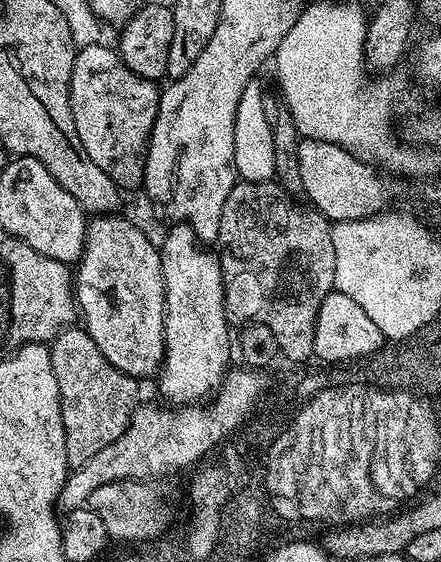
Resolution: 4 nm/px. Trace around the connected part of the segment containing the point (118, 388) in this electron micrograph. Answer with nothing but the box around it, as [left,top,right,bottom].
[49,327,140,467]

